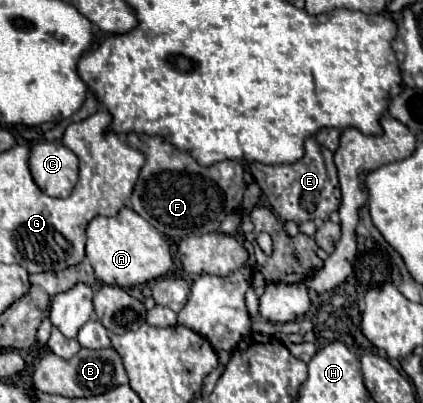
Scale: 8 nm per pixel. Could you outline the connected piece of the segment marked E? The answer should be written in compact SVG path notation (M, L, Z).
M312 136L304 142L302 160L284 166L266 166L252 162L250 174L262 188L262 194L268 198L274 214L284 222L294 220L296 224L302 224L308 220L328 220L330 214L340 206L340 188L332 152L320 146Z

